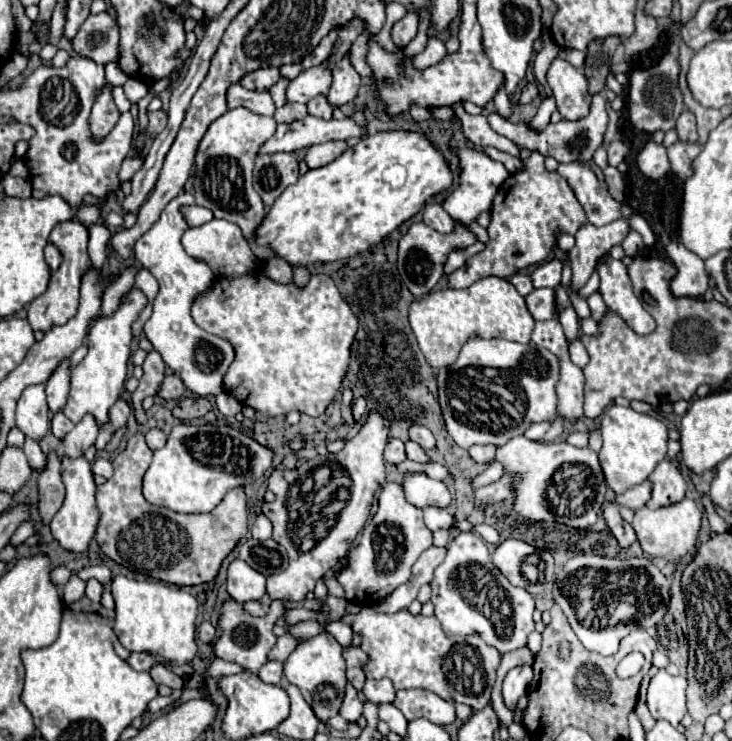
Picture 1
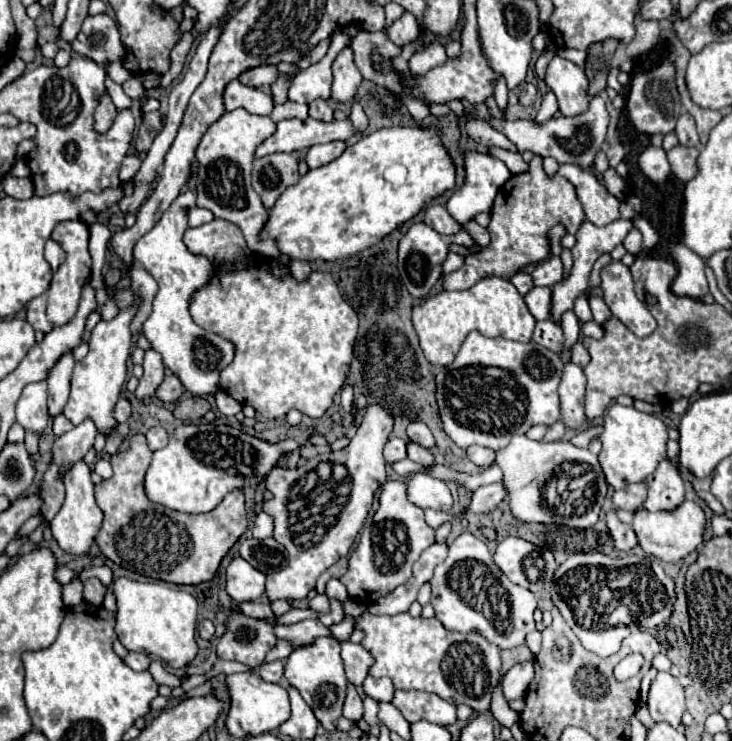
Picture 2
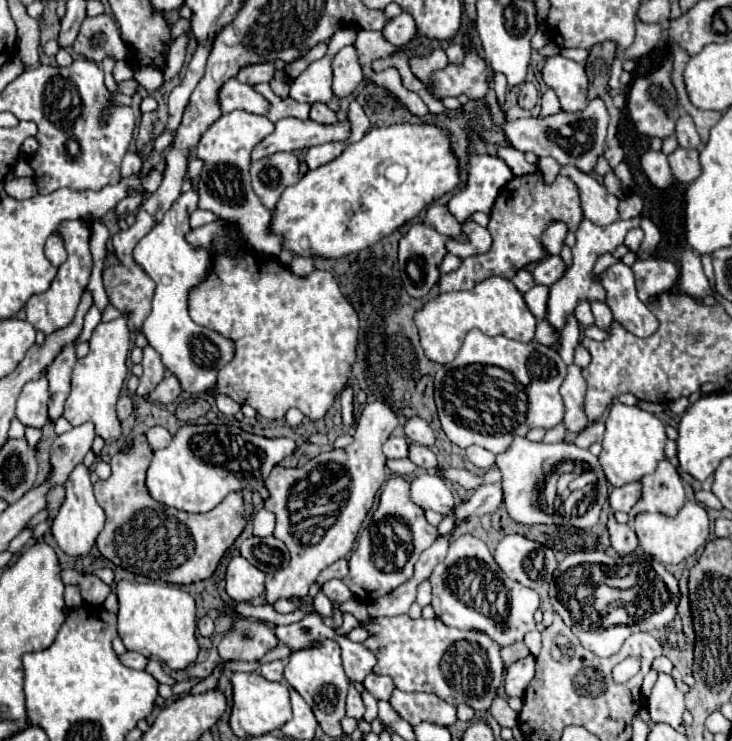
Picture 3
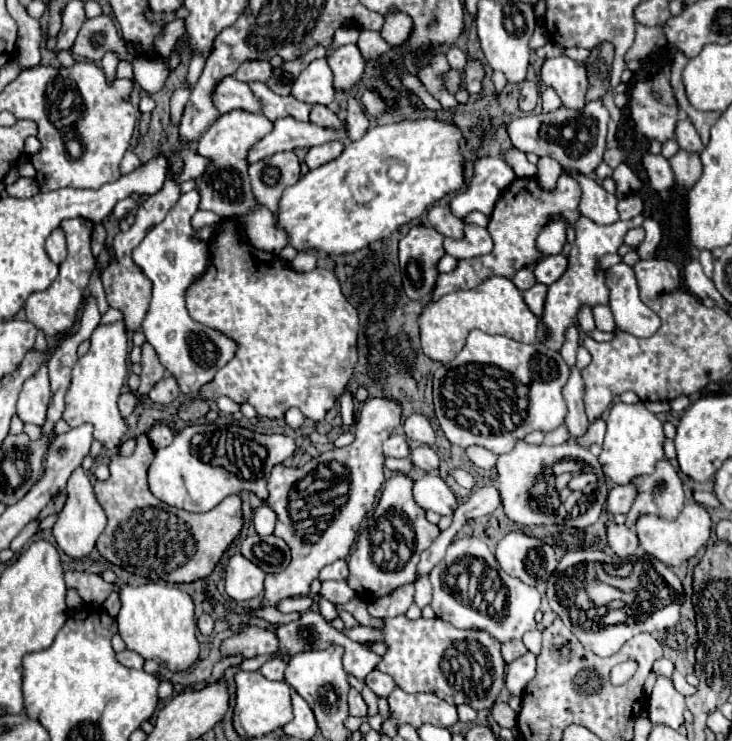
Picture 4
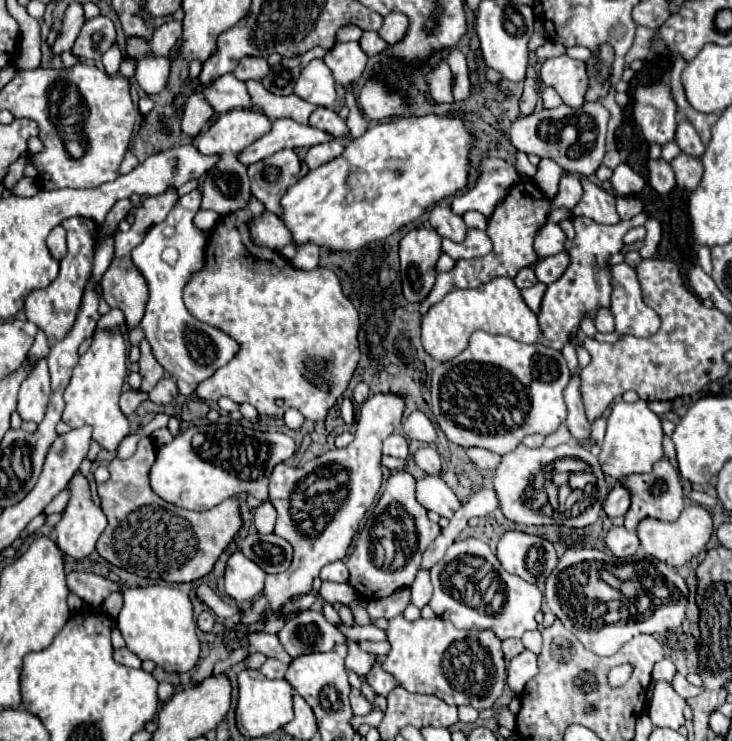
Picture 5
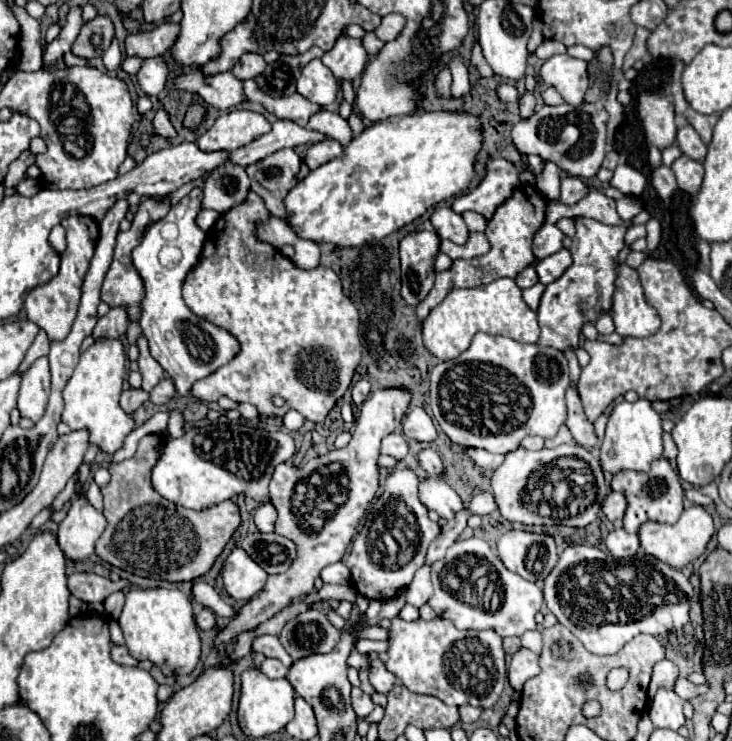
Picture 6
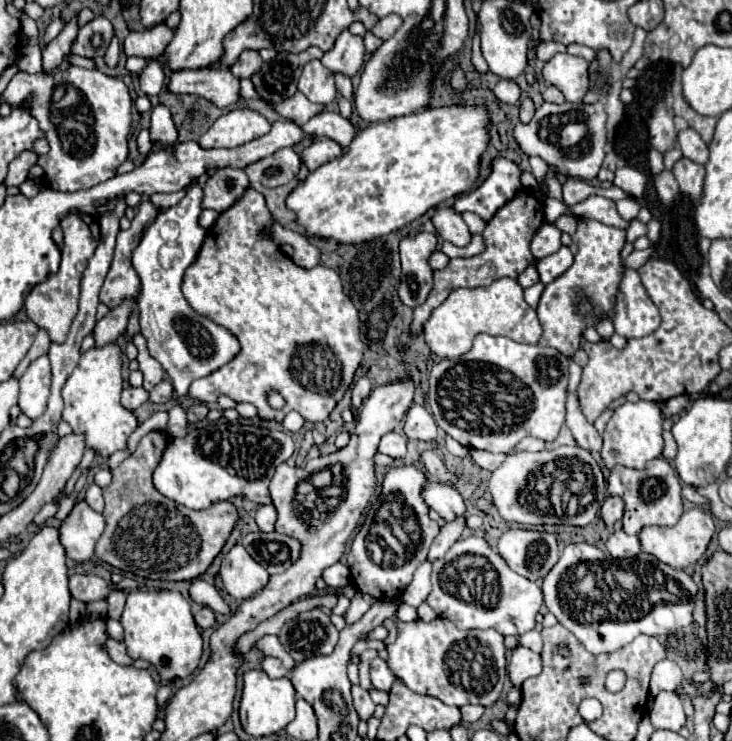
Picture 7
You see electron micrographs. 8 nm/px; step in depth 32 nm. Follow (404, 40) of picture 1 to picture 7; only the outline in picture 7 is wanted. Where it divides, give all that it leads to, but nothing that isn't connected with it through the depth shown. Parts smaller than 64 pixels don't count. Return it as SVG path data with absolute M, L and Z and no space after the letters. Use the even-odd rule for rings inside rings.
M386 16L386 18L378 20L378 22L370 28L370 32L372 32L374 36L386 40L386 38L390 38L390 36L396 32L398 24L402 24L402 20L400 20L398 16Z

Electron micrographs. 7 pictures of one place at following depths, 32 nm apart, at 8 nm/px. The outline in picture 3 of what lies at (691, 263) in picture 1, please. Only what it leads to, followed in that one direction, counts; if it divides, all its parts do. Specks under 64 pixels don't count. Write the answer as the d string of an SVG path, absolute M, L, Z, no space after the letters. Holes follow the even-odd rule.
M684 250L680 260L682 260L682 272L680 272L680 280L678 280L678 292L686 292L694 298L716 296L716 292L712 290L708 278L702 272L700 258L694 252Z

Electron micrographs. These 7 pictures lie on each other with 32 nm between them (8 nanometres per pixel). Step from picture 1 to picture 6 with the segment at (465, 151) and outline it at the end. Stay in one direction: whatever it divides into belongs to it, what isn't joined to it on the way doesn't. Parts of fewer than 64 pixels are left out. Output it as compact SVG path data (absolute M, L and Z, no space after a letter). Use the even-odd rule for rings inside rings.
M492 158L486 170L488 172L484 180L478 184L478 188L454 200L452 204L454 212L462 214L466 210L474 210L482 214L486 220L490 220L496 208L502 206L520 186L520 180L518 180L520 170L504 158Z

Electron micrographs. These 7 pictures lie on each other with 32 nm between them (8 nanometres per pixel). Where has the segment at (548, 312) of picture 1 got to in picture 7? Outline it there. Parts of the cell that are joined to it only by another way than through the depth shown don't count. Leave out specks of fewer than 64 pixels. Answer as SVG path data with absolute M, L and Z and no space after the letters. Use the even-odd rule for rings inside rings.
M538 282L538 284L534 284L534 286L530 286L530 288L524 290L524 298L526 298L526 302L528 302L532 308L538 306L538 300L540 300L542 290L544 290L544 284L542 284L542 282Z

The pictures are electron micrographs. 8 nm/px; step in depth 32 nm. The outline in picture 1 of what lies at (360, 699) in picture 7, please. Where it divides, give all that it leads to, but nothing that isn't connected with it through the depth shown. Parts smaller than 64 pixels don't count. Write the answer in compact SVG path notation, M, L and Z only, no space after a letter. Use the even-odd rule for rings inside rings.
M352 684L346 686L346 696L344 696L344 702L340 708L340 716L346 718L348 722L356 722L362 716L362 702L360 702L358 692Z

